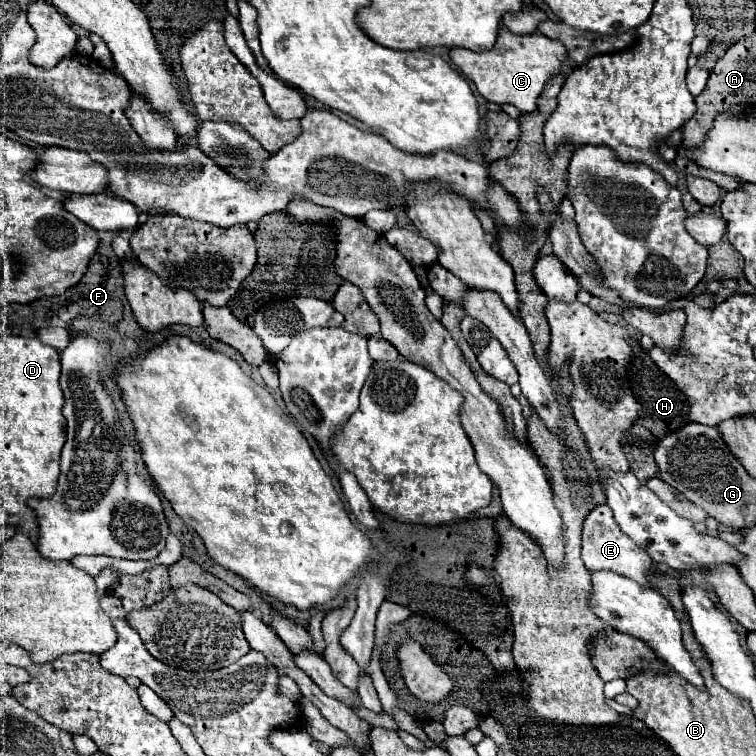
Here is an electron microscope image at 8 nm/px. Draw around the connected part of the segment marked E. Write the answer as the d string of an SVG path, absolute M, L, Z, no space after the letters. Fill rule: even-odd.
M597 505L583 521L583 563L589 571L611 571L621 577L633 579L643 587L651 587L651 577L663 575L663 571L653 563L653 559L643 553L615 523L613 513L607 505Z

